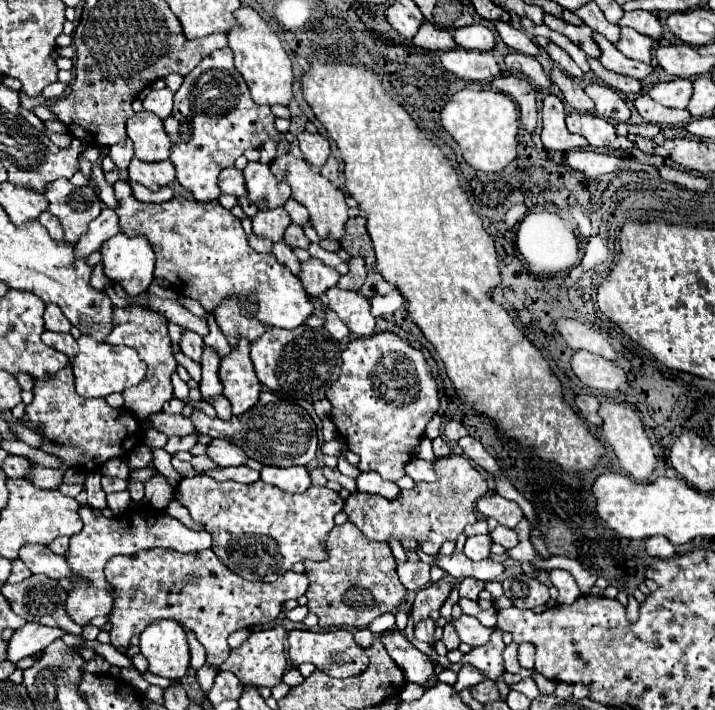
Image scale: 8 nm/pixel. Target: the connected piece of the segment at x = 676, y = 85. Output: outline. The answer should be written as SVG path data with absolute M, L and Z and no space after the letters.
M673 79L667 83L657 83L649 89L649 95L665 107L685 109L693 97L693 81L691 79Z

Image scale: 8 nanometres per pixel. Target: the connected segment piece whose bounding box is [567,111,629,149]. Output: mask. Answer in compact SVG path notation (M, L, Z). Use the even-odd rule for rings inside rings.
M569 113L567 115L567 129L571 133L583 135L593 147L611 147L611 149L625 149L629 143L627 139L619 139L615 135L615 125L601 119L601 117L593 117L589 113Z

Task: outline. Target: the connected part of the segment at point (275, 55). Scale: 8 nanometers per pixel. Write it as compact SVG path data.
M241 5L235 13L237 25L231 27L231 31L227 33L229 37L229 47L235 53L235 69L243 75L251 97L255 103L259 105L289 105L291 97L293 97L293 65L291 59L287 55L287 51L283 49L283 43L279 39L279 35L271 29L271 25L249 5Z

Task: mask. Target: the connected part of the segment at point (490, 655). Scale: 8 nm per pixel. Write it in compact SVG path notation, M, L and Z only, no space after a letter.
M495 629L491 635L491 641L483 647L475 647L473 651L469 651L467 655L463 655L460 663L452 664L447 656L438 656L438 662L443 667L449 668L454 672L458 672L464 664L471 664L479 669L479 673L483 673L487 679L495 681L497 677L501 677L505 673L505 665L503 665L503 649L505 643L501 639L501 631Z

